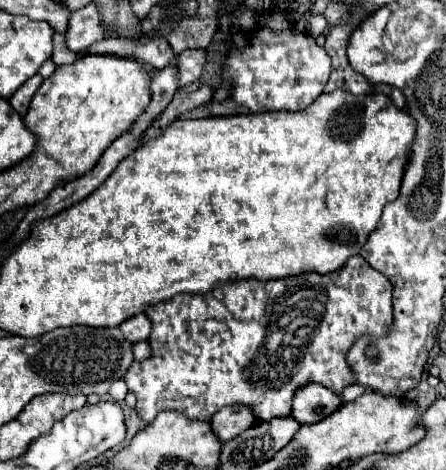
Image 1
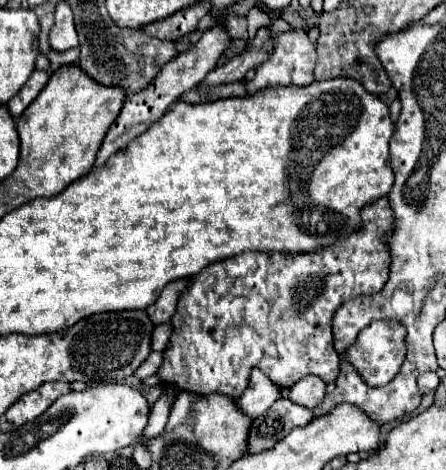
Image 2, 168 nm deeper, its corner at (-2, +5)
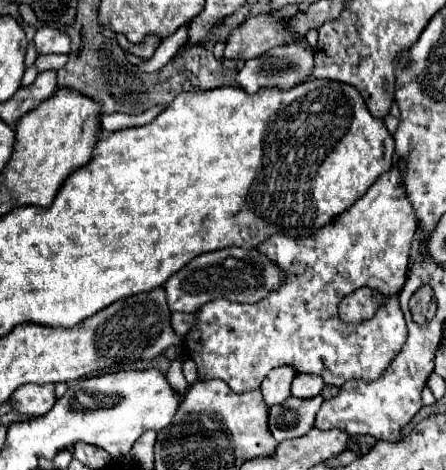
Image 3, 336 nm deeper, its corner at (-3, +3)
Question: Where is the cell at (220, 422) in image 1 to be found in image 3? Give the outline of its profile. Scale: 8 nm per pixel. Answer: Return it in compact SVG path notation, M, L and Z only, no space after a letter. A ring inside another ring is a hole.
M278 367L266 375L266 379L260 385L260 391L268 407L280 405L284 399L290 397L290 385L294 375L296 373L292 371L292 367Z

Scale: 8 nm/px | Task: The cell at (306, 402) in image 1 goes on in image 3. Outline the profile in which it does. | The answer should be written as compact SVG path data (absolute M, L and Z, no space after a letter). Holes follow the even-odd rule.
M296 375L292 381L292 395L298 399L310 399L314 395L320 395L324 389L324 381L320 375Z

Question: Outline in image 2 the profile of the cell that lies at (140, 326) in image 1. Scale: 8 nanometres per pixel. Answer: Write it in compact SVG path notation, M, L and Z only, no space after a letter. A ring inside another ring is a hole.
M183 277L183 281L169 283L161 291L161 297L147 309L147 313L155 325L167 323L169 317L173 317L175 307L177 307L177 297L181 297L181 289L185 289L185 285L189 285L189 281L191 281L191 277Z

